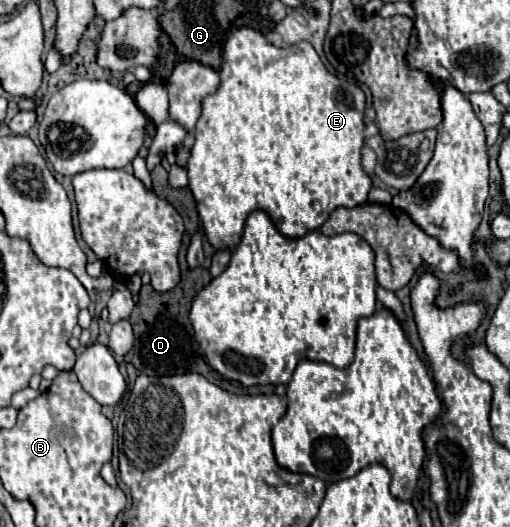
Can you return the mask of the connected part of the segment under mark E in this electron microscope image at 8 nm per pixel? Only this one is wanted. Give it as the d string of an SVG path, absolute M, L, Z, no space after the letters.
M237 27L235 31L231 31L231 35L225 41L223 65L221 65L219 77L221 77L221 83L219 83L217 91L203 97L203 101L201 101L203 111L201 111L201 117L195 127L195 143L191 147L191 157L189 157L189 165L186 167L187 175L189 175L187 187L197 201L197 211L203 232L215 249L235 247L241 241L243 223L245 223L247 215L255 209L263 209L285 237L295 239L295 237L303 237L309 231L319 229L337 207L355 207L355 205L361 205L367 201L367 195L371 189L371 179L361 167L361 147L363 147L363 129L365 129L365 123L363 123L365 93L361 91L359 85L343 81L343 79L335 77L333 73L329 73L311 43L301 41L301 43L295 43L289 47L275 47L267 41L267 37L263 33L259 33L251 27Z

